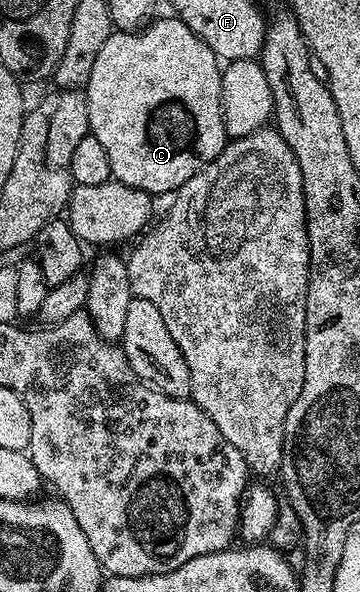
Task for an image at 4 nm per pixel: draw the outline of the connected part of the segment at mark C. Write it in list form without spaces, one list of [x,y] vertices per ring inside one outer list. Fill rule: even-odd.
[[[176,17],[161,18],[154,18],[153,22],[143,31],[114,30],[113,34],[107,37],[107,41],[103,41],[103,49],[99,49],[99,57],[95,57],[95,66],[91,68],[91,77],[83,88],[89,114],[89,130],[99,141],[99,145],[103,145],[103,149],[107,149],[107,161],[111,161],[112,178],[128,187],[143,189],[148,195],[154,197],[165,194],[168,196],[170,193],[176,192],[177,188],[182,187],[196,171],[206,167],[224,149],[227,142],[223,113],[221,112],[222,64],[219,62],[217,54],[195,33],[191,33],[191,29],[187,29],[183,20]]]

